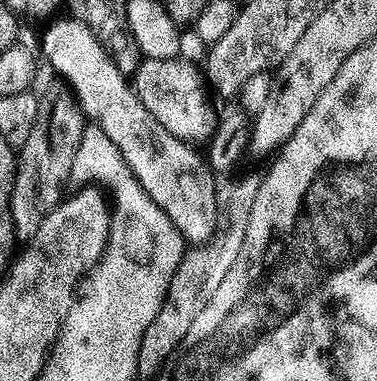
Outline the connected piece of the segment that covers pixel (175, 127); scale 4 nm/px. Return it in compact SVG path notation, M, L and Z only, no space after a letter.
M179 56L168 60L152 60L142 58L138 69L132 75L132 85L138 94L138 99L156 116L172 136L191 144L209 143L214 134L216 121L216 106L210 103L206 95L208 82L203 71L198 70L190 62L185 62L185 57Z

